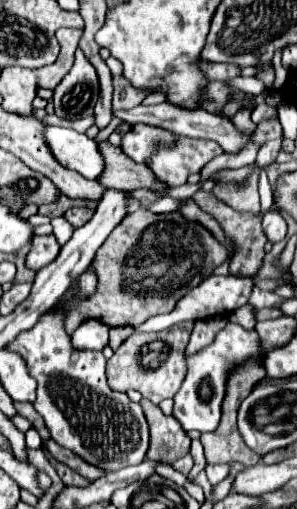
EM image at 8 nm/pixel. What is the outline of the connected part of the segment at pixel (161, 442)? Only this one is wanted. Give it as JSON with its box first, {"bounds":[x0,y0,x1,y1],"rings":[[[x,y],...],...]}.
{"bounds":[140,400,190,464],"rings":[[[140,400],[146,420],[150,424],[150,448],[146,458],[172,464],[178,458],[190,452],[190,438],[180,428],[180,422],[174,416],[166,416],[150,400]]]}

